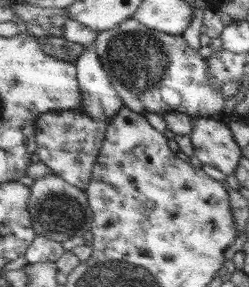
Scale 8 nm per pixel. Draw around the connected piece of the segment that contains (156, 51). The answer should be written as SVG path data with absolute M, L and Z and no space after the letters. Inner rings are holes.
M132 17L111 30L98 33L89 49L98 53L98 60L102 62L110 84L123 100L123 106L137 114L161 115L172 111L161 98L162 87L168 87L182 97L180 109L184 114L202 118L223 112L225 100L218 86L210 82L206 62L197 50L187 46L182 34L172 35L150 29Z

